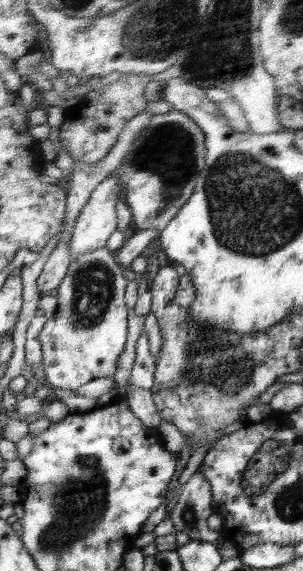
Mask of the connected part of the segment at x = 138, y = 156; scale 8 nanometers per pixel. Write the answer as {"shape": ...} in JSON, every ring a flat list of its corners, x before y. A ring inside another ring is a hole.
{"shape":[[176,109,153,115,149,126,135,140,133,148,115,172,119,183,123,184,123,200,132,214,131,229,162,232,167,228,195,193,199,173,204,169,205,152,205,134,193,118]]}

